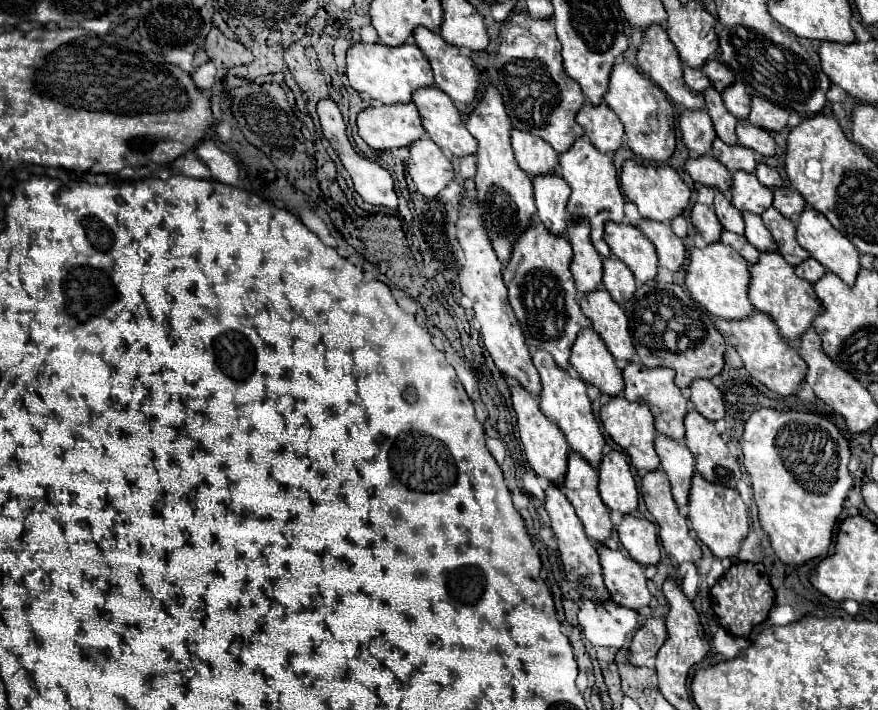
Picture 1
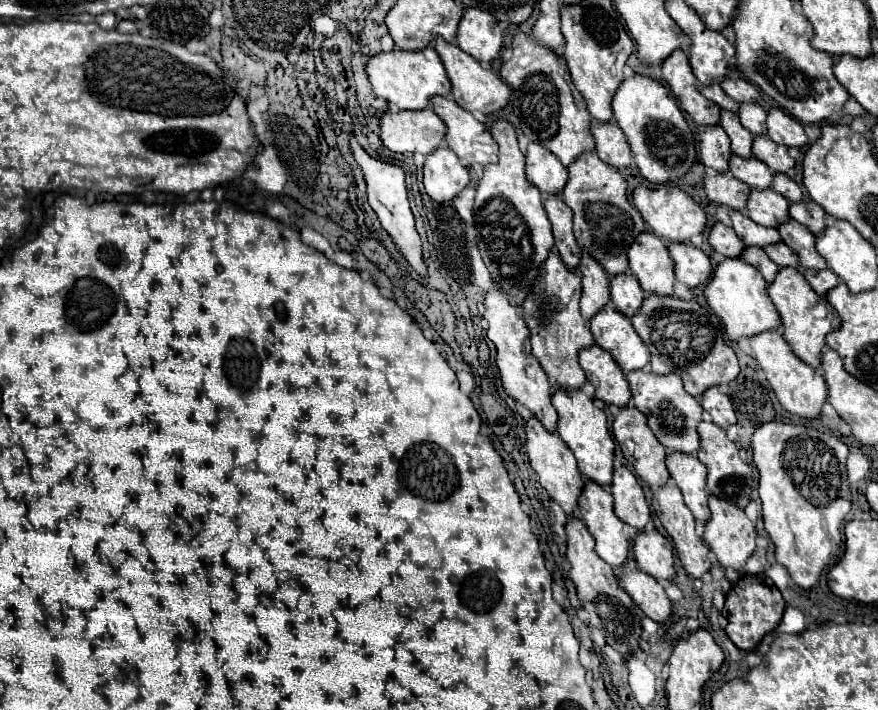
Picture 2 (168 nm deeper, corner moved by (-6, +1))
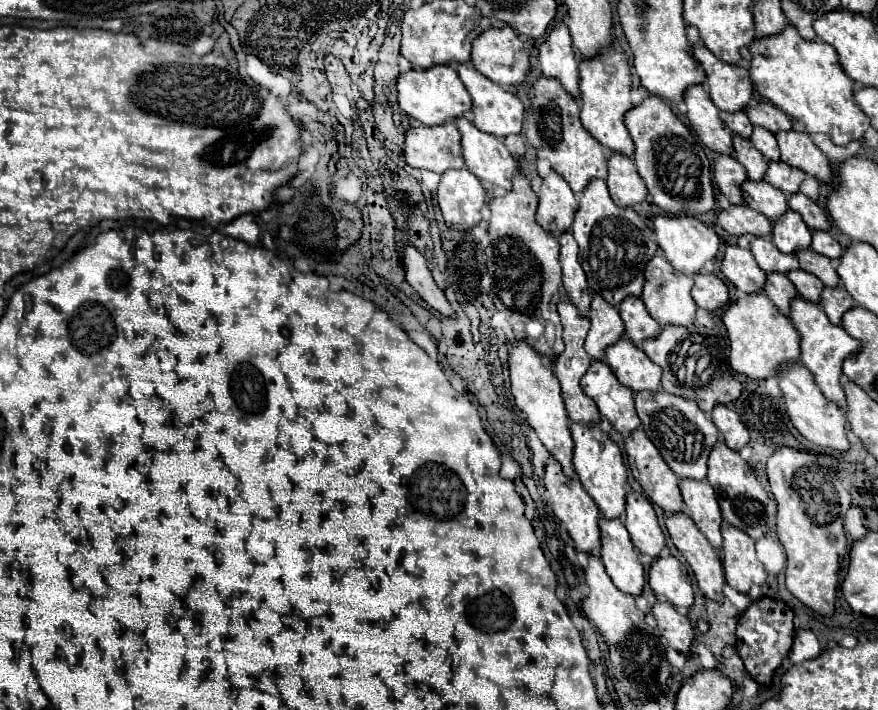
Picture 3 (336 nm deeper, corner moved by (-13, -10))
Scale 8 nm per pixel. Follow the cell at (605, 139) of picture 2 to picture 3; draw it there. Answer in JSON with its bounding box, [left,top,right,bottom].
[608,152,648,208]

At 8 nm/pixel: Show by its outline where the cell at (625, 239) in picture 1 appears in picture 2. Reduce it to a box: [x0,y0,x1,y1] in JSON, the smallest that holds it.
[629,231,673,295]

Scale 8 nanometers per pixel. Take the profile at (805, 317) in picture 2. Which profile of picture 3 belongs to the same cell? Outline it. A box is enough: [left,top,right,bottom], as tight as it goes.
[790,298,860,410]

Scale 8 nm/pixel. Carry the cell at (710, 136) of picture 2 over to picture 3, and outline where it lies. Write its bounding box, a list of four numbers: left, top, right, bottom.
[714,156,746,204]

